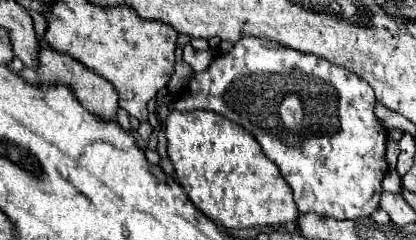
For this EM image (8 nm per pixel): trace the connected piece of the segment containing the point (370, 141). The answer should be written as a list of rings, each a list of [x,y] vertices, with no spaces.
[[[242,37],[230,53],[216,57],[202,73],[194,73],[188,91],[170,105],[178,111],[208,109],[242,125],[260,143],[264,155],[272,159],[286,183],[294,191],[300,213],[320,213],[336,219],[366,217],[378,209],[382,177],[388,169],[384,159],[386,129],[374,115],[376,97],[372,87],[352,71],[322,57],[288,49],[276,41]]]

